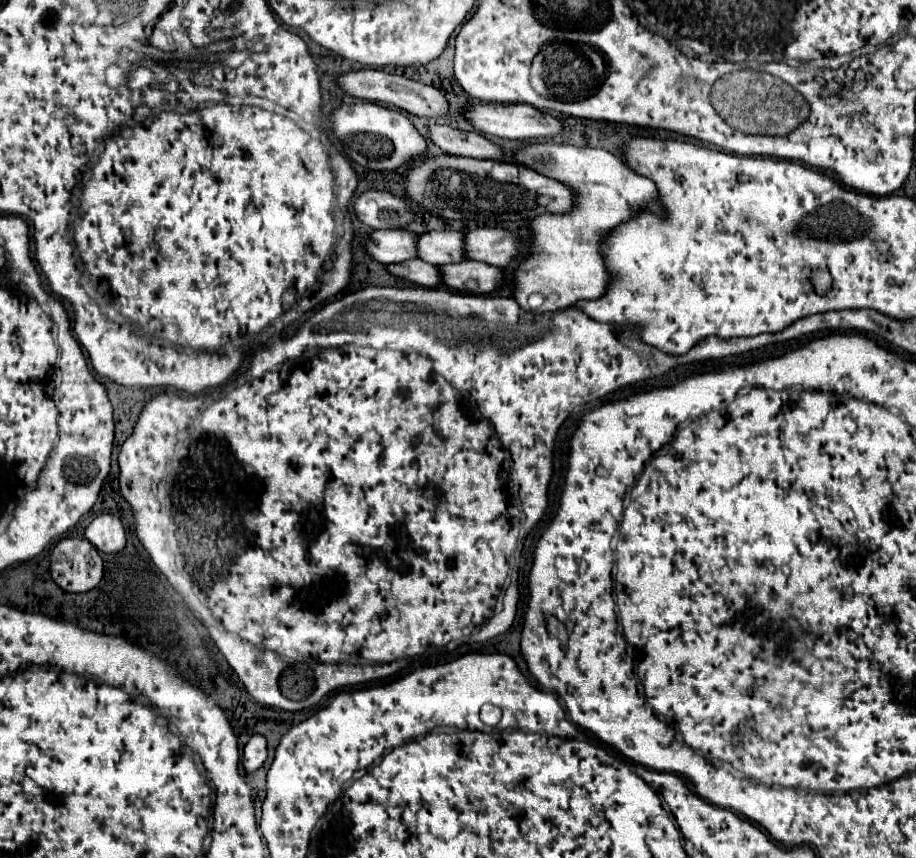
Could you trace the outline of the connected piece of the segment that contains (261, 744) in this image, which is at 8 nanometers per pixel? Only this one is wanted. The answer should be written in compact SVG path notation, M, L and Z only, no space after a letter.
M261 734L251 736L251 740L247 742L245 750L243 750L243 766L247 772L253 772L257 768L263 766L263 762L267 760L267 740Z

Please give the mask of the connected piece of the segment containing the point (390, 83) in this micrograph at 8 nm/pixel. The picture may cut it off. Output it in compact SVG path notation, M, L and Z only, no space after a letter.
M357 70L357 72L339 74L337 86L343 90L345 96L367 100L367 102L387 102L387 104L393 104L405 112L411 112L411 114L423 116L423 118L439 118L439 116L445 116L449 110L447 98L437 88L425 86L425 84L409 80L405 76L387 74L381 70Z

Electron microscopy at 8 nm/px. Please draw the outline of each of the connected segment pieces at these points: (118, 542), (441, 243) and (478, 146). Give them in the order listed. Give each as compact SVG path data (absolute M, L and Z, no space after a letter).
M99 514L85 530L85 538L105 554L121 552L125 548L125 528L113 514Z
M451 230L423 232L417 238L417 258L435 266L463 260L465 256L461 256L461 236L463 232Z
M431 126L429 140L437 144L445 154L453 156L467 156L467 158L489 158L501 160L503 150L489 142L479 132L463 132L451 126Z

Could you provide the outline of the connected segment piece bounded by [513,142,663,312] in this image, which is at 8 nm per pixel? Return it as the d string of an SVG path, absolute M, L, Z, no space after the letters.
M527 144L513 154L519 166L535 170L547 178L553 178L573 192L573 210L567 214L541 214L531 220L533 248L515 270L515 292L517 304L529 312L527 298L533 292L541 292L545 302L541 312L555 312L569 308L577 300L597 300L607 288L607 270L603 256L599 256L599 244L619 222L629 220L633 212L649 208L661 214L659 196L655 184L637 176L617 156L601 148L579 148L571 144Z

